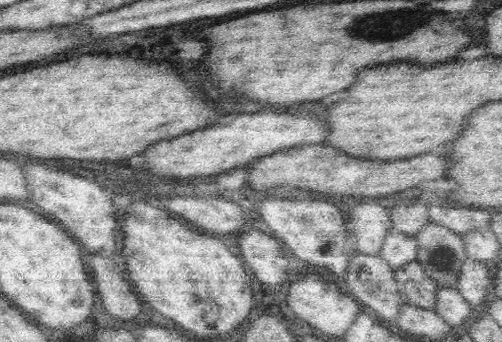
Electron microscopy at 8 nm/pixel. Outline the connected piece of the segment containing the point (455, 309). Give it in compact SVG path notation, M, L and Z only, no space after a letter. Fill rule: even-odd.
M451 285L436 286L433 309L449 326L463 324L471 314L469 303L461 296L458 288Z

